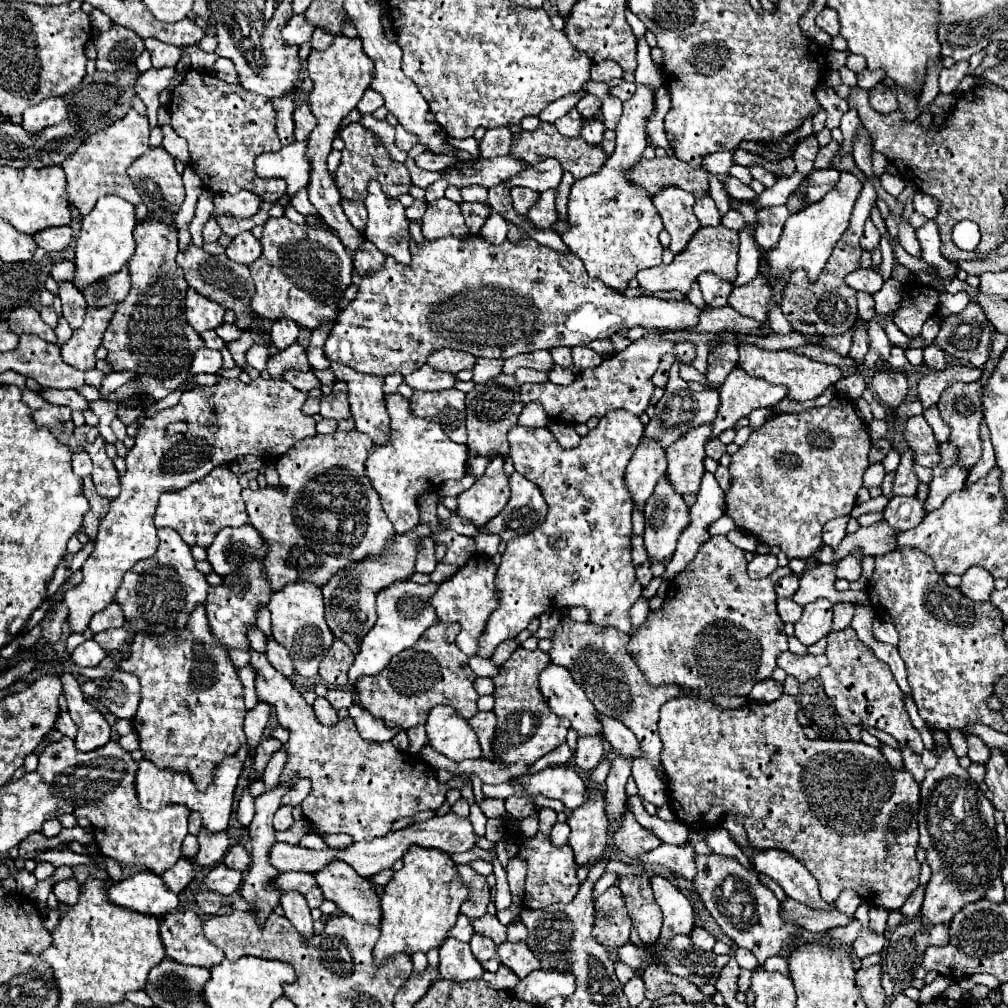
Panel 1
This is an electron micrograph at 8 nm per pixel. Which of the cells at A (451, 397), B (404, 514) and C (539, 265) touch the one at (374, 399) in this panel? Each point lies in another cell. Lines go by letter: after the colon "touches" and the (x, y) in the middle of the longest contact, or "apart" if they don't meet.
A: apart
B: touches (388, 422)
C: touches (356, 369)

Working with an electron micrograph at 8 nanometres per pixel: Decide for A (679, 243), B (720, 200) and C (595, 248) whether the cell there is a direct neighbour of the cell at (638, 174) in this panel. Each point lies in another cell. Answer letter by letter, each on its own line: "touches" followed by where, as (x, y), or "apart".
A: touches (676, 187)
B: touches (709, 183)
C: touches (635, 183)

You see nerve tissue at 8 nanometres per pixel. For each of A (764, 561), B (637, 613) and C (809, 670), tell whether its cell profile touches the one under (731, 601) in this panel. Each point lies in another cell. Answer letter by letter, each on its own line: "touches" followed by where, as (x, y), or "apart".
A: touches (755, 578)
B: touches (640, 623)
C: touches (778, 655)

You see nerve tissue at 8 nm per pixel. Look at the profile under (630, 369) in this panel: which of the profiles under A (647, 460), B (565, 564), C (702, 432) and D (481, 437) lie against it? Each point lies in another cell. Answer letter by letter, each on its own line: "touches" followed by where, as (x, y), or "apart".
A: apart
B: touches (620, 409)
C: apart
D: touches (520, 395)

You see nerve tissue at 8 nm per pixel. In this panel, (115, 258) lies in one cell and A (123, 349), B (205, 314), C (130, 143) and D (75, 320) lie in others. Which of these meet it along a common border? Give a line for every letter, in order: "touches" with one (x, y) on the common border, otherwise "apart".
A: touches (134, 242)
B: apart
C: touches (108, 195)
D: touches (76, 287)

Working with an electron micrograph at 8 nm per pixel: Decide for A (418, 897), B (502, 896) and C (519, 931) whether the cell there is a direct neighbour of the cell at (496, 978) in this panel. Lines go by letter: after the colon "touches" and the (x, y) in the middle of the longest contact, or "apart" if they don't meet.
A: apart
B: apart
C: apart

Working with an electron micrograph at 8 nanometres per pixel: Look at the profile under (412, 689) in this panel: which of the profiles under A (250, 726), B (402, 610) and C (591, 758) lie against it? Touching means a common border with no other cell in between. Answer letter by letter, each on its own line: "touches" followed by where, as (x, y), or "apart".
A: apart
B: touches (395, 654)
C: apart

